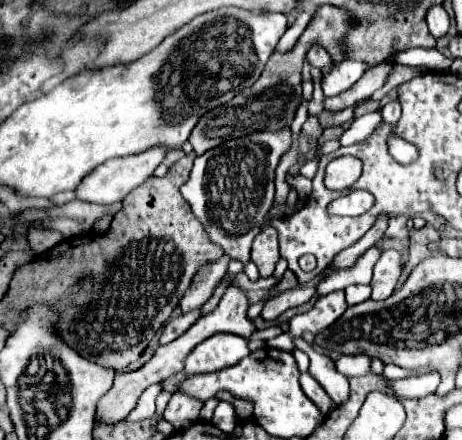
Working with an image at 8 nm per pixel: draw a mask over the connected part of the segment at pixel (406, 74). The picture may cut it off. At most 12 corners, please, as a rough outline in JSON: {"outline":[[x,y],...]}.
{"outline":[[396,65],[385,84],[369,99],[379,102],[401,83],[425,72],[425,67]]}

